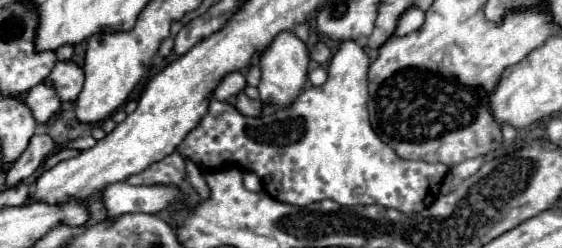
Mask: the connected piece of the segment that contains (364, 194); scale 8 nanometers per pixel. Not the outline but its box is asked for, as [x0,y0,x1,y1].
[128,41,450,215]

